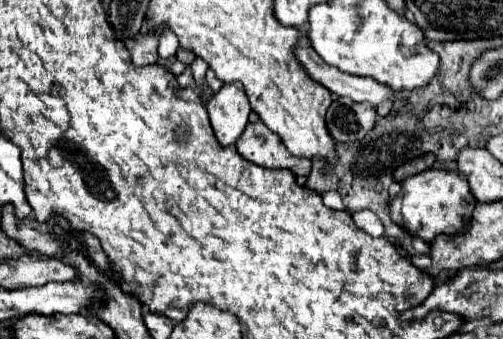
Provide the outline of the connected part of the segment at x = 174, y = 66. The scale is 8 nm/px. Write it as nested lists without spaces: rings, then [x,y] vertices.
[[[160,58],[160,60],[158,60],[158,64],[160,64],[160,66],[164,66],[164,68],[168,68],[174,76],[180,76],[180,74],[184,72],[184,68],[186,68],[186,66],[184,66],[182,62],[178,62],[176,58],[166,58],[166,60],[164,60],[164,58]]]

